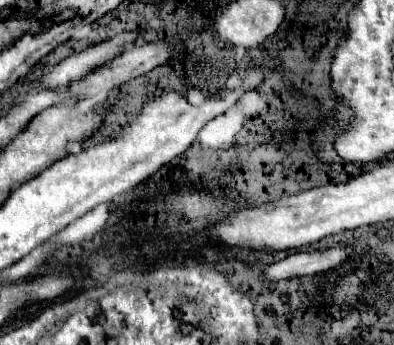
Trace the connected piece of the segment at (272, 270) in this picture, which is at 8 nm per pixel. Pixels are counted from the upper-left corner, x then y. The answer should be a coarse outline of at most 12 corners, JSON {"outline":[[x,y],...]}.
{"outline":[[346,244],[292,254],[264,268],[266,280],[316,276],[346,260]]}

